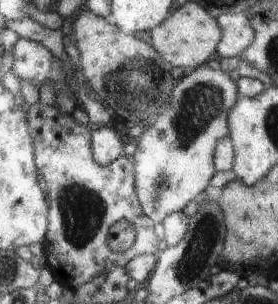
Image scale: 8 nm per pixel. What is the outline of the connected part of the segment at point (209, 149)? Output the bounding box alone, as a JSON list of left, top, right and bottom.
[136,63,242,224]

